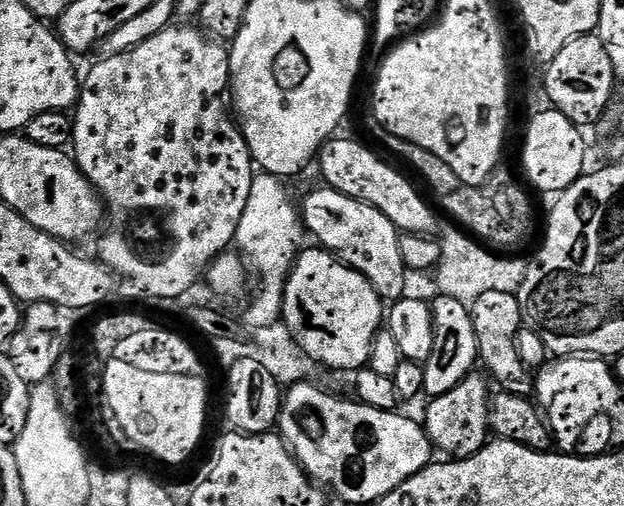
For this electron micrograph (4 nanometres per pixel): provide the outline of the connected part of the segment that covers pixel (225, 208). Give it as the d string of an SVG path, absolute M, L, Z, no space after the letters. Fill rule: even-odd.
M172 24L161 32L149 36L149 40L145 40L143 44L129 48L127 52L100 57L100 62L87 75L85 73L82 75L79 100L75 104L71 124L70 145L75 146L75 150L73 149L75 163L91 181L91 187L99 195L105 207L105 225L98 235L98 238L100 237L98 261L120 279L128 278L141 293L151 294L150 296L155 298L182 299L182 294L189 293L198 278L200 281L201 275L211 265L211 261L218 254L228 251L235 241L237 224L241 224L241 216L245 216L245 204L249 204L249 188L253 188L253 180L257 173L247 141L243 138L242 129L237 125L229 109L231 56L228 47L222 41L212 40L202 29L192 26Z

